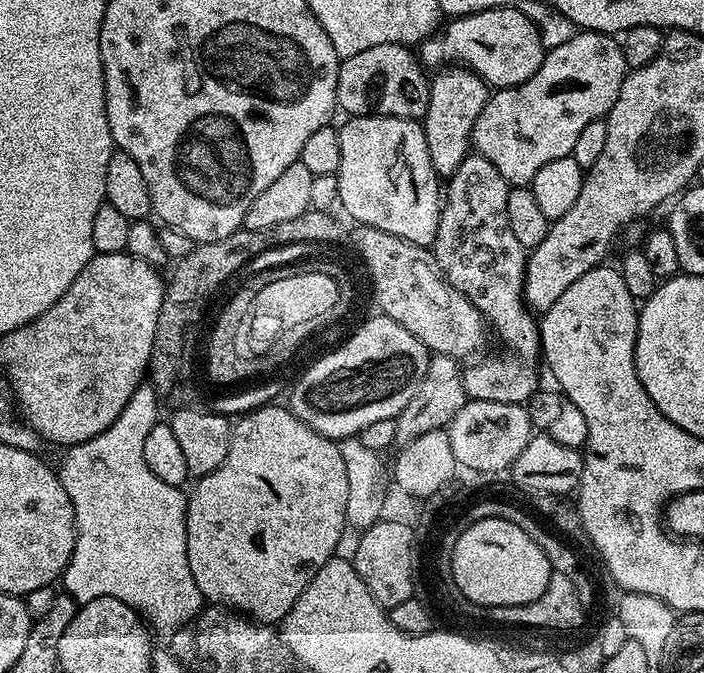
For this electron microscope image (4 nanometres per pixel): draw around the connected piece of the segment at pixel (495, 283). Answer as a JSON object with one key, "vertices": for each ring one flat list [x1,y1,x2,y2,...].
{"vertices":[[479,154,465,156,455,174,447,177,438,234,430,251,449,284,477,308,491,331,493,328,508,347,509,356,477,359,472,362,477,364,463,369,465,397,527,405,536,392,536,360,538,364,542,356,540,326,524,299,526,250,510,230,506,214,509,187,494,162]]}

